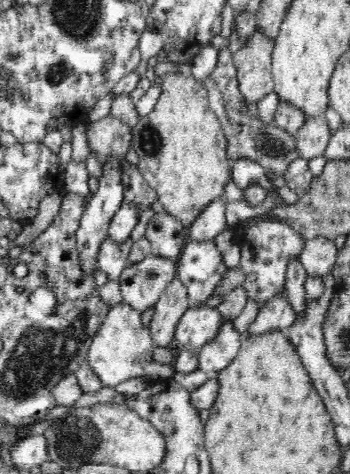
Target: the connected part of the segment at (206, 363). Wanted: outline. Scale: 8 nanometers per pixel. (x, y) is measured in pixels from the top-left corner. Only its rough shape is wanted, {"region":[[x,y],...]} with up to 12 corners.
{"region":[[233,319],[197,350],[199,368],[214,376],[239,351]]}

